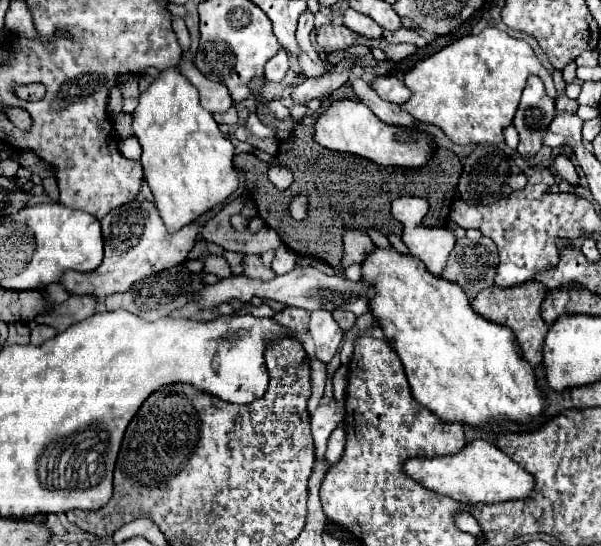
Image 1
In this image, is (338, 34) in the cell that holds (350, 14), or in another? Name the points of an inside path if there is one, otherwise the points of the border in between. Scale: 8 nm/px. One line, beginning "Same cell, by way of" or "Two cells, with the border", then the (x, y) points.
Two cells, with the border (343, 24), (361, 37), (370, 40), (381, 39)

